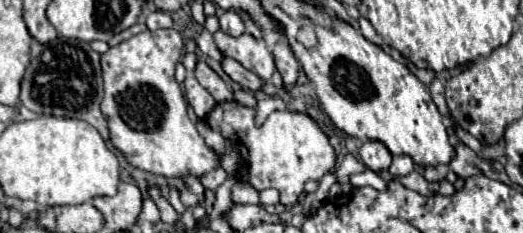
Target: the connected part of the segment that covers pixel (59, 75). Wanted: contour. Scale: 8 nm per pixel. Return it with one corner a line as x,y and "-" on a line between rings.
59,36
45,44
43,52
31,60
21,82
21,104
37,114
85,120
101,132
105,142
109,142
107,120
101,112
101,92
101,54
97,54
87,42

